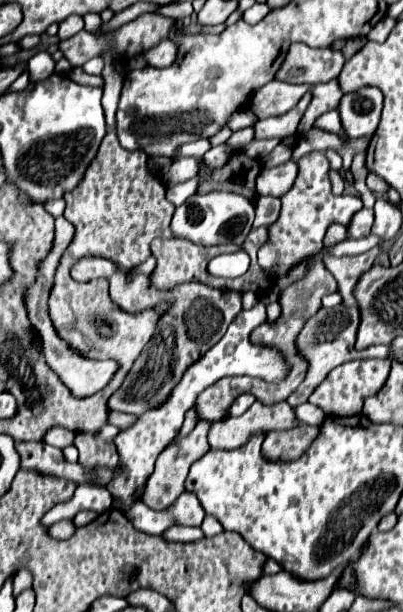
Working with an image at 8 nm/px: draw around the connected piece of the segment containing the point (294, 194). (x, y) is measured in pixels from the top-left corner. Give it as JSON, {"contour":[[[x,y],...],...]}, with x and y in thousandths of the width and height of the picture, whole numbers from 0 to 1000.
{"contour":[[[801,248],[757,252],[737,268],[742,268],[742,288],[727,307],[697,320],[702,330],[697,353],[677,369],[667,369],[667,395],[643,408],[643,431],[658,441],[672,441],[682,448],[682,458],[697,454],[727,431],[747,428],[752,422],[801,405],[801,386],[821,363],[861,369],[871,363],[871,353],[901,337],[891,320],[821,317],[821,297],[811,291],[816,261],[806,258]]]}

